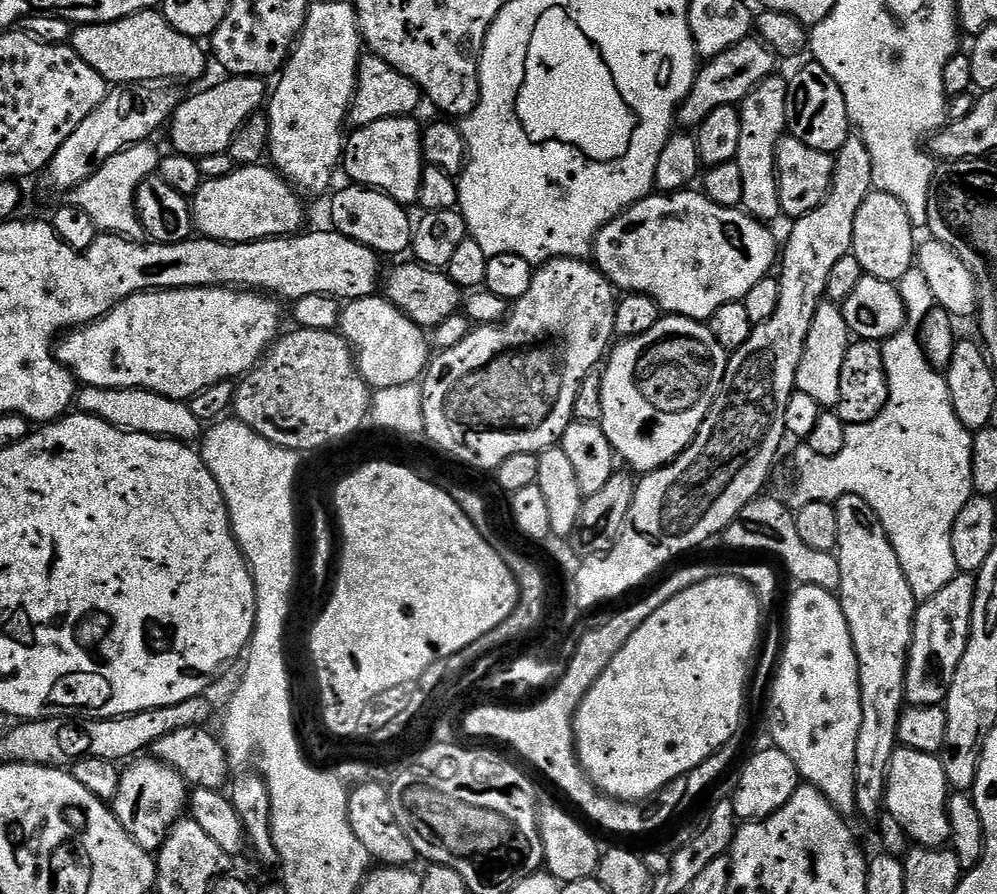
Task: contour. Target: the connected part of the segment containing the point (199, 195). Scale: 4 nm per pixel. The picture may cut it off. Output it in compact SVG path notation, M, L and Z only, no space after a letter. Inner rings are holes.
M263 163L236 166L230 174L226 174L226 178L205 180L204 185L190 200L192 218L201 237L221 240L227 244L241 244L251 240L271 240L273 236L295 236L305 227L301 193L285 180L275 167L264 167Z

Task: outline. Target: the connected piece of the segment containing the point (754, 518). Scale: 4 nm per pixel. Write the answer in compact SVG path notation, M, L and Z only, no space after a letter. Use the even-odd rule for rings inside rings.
M757 498L751 500L740 511L740 515L724 529L722 540L732 548L753 548L756 552L769 552L777 556L788 567L790 575L796 579L797 585L809 584L818 586L827 592L839 593L842 582L842 570L835 552L814 550L806 546L802 538L798 538L798 526L793 509L780 500L764 500Z

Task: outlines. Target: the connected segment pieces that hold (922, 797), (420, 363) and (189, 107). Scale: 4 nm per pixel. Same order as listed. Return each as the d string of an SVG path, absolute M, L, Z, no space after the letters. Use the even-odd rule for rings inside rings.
M897 747L888 771L887 815L894 817L906 830L909 841L921 848L943 848L952 839L952 813L948 806L950 785L944 761L931 752Z
M380 294L347 301L340 310L338 331L352 347L362 378L373 390L417 383L434 356L429 333Z
M234 76L224 78L221 84L208 88L205 92L196 92L192 97L181 99L172 114L173 153L182 156L209 156L219 152L227 152L241 126L257 115L266 104L265 81L255 76Z

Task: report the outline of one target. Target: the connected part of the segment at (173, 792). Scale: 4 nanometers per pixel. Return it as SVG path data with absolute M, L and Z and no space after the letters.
M155 758L144 759L133 759L121 771L118 794L110 807L118 822L122 822L126 834L130 834L142 850L156 854L164 845L169 830L185 815L190 788L170 765L162 764Z

